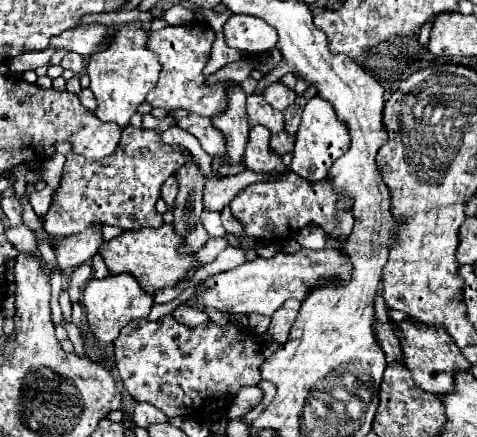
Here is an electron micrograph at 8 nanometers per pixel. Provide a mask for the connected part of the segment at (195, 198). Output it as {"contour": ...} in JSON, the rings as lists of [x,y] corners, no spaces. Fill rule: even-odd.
{"contour":[[[188,156],[188,160],[180,166],[180,170],[176,170],[174,176],[178,180],[174,226],[178,234],[184,234],[184,242],[188,242],[188,250],[198,252],[208,240],[208,234],[200,220],[200,214],[204,210],[202,194],[208,178],[200,172],[200,166],[194,162],[194,156]]]}

